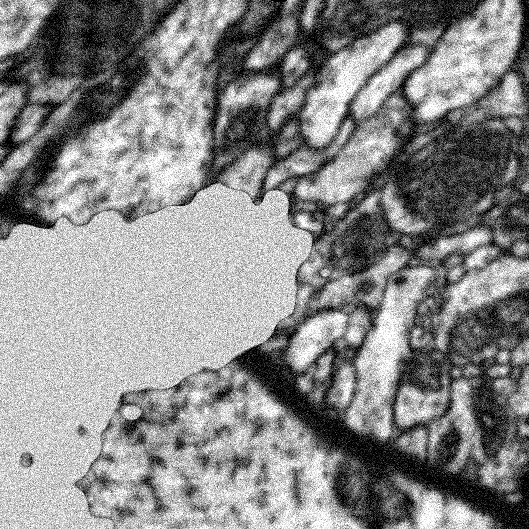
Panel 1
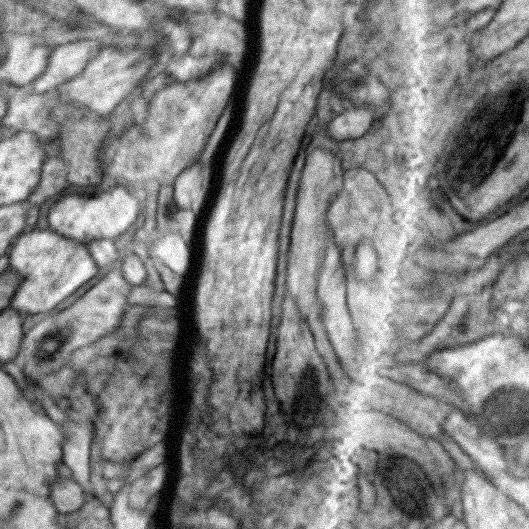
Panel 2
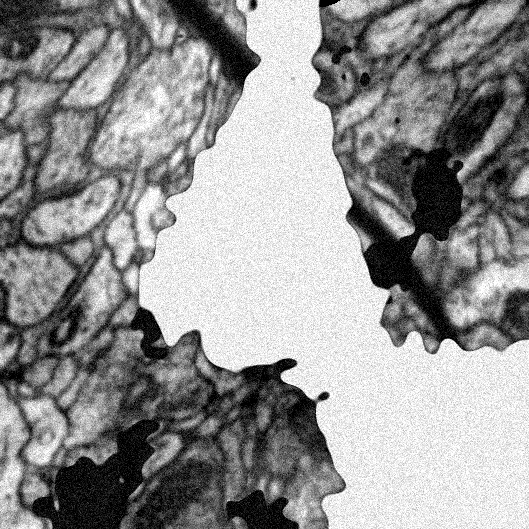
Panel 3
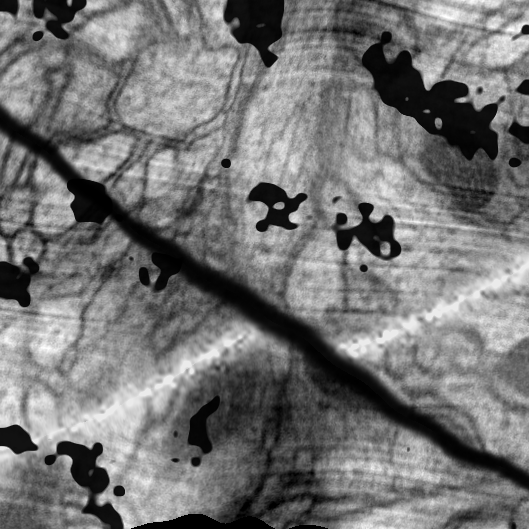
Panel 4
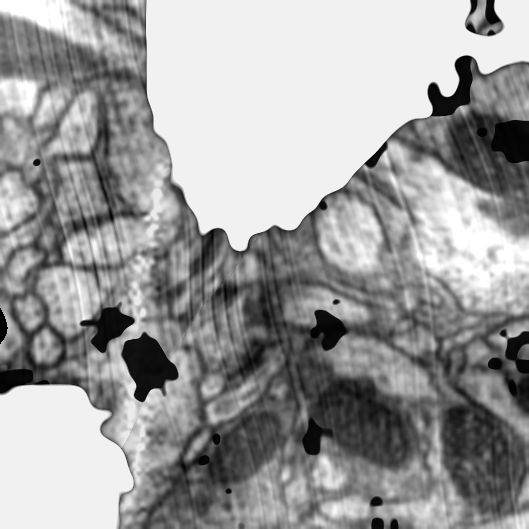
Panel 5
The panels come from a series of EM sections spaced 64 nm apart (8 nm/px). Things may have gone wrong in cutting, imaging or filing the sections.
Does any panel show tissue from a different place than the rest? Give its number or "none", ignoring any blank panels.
1

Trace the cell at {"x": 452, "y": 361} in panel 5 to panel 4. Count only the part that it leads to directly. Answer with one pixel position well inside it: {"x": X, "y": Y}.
{"x": 417, "y": 381}

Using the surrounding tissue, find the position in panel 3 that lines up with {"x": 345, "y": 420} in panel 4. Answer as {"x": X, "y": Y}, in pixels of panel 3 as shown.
{"x": 318, "y": 465}

